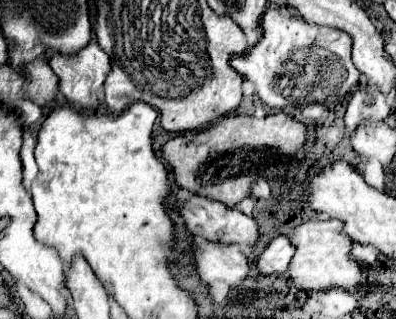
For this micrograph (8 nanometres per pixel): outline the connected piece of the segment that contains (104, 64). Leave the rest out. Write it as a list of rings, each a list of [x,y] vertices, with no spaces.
[[[91,39],[87,43],[87,47],[83,47],[75,53],[75,57],[61,55],[61,53],[53,55],[49,59],[49,65],[55,71],[55,75],[59,77],[59,89],[65,95],[67,103],[79,105],[81,109],[83,107],[97,107],[97,91],[103,87],[103,81],[111,69],[111,57],[97,45],[97,39]]]

